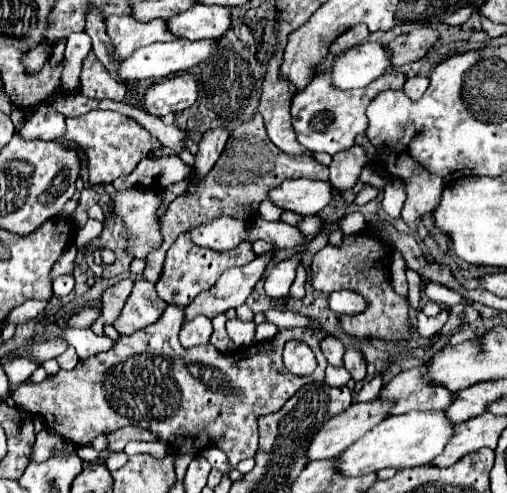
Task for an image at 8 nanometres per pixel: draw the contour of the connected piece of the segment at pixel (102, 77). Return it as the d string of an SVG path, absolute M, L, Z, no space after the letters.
M89 54L81 68L81 80L79 80L79 92L89 98L111 98L111 100L123 100L125 88L123 84L117 84L109 78L107 72L101 72L101 62L95 58L95 54Z

